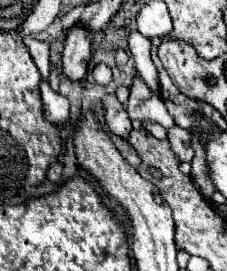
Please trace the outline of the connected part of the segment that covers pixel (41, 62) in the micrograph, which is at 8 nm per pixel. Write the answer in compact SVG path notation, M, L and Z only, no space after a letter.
M19 26L17 32L21 34L21 38L23 38L23 42L25 42L31 58L35 60L35 64L37 64L37 68L41 72L41 78L47 80L49 78L49 44L47 42L41 42L41 40L35 40L35 38L31 38L27 34L23 34L23 26Z

